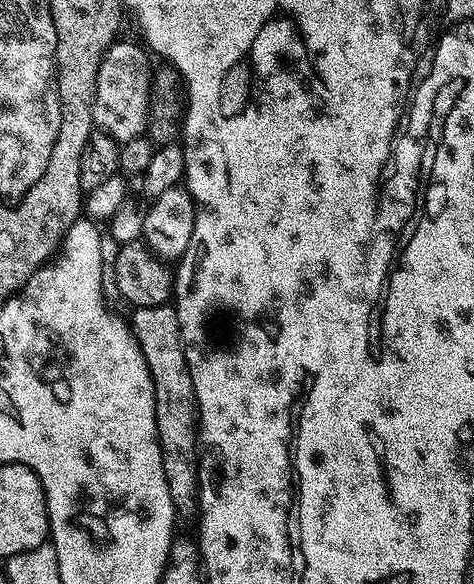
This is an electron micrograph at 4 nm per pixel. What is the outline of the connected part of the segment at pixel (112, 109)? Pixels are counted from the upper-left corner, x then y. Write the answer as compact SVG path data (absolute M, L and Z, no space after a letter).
M116 40L101 59L95 84L95 99L91 103L91 119L94 128L111 125L112 135L115 133L115 125L119 125L119 143L131 140L144 132L148 122L147 99L151 95L153 72L152 58L145 52L144 46L139 43L130 45L123 40Z

